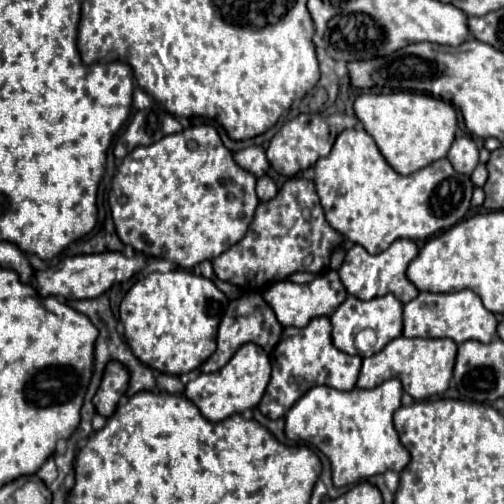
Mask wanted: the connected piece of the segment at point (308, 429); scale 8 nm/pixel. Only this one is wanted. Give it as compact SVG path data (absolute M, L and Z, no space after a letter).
M391 378L377 388L353 388L341 392L329 386L313 386L305 392L285 416L285 436L289 440L305 440L319 448L331 462L333 484L337 488L357 484L363 478L383 474L391 468L401 472L409 464L409 452L399 440L393 426L393 412L401 406L401 380Z

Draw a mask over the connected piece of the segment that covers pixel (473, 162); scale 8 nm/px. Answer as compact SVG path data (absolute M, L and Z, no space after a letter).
M461 136L455 138L455 142L451 144L451 150L447 152L447 160L453 164L453 168L459 174L471 174L479 164L479 150L469 136Z

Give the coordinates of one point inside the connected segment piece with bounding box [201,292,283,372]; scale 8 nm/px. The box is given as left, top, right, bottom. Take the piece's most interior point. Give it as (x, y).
(248, 319)

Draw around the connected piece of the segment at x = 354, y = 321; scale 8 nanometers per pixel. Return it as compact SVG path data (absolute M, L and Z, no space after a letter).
M385 294L385 296L379 296L379 298L373 298L373 300L359 300L355 296L347 296L347 300L335 310L335 314L331 316L331 324L333 324L333 344L341 350L341 352L347 352L347 354L355 354L355 334L363 328L373 328L377 332L377 344L375 344L375 352L379 352L385 344L389 344L393 338L401 336L403 332L403 318L401 318L401 312L403 312L403 304L391 296L391 294Z

